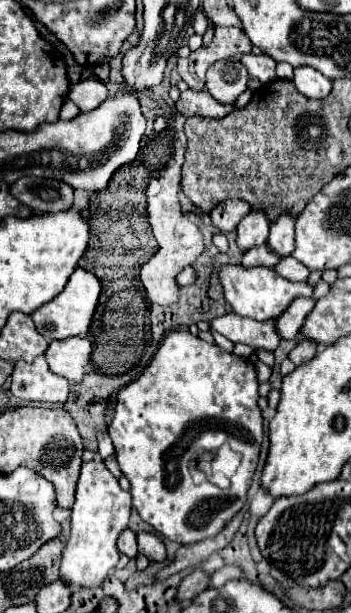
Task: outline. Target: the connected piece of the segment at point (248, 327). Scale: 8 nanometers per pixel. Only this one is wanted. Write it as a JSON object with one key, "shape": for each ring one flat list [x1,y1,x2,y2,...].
{"shape":[[235,312,225,314,211,322,211,328,229,338,233,344,247,344,253,352,269,350,273,352,279,344,275,332,275,322,255,322,249,318,239,318]]}

